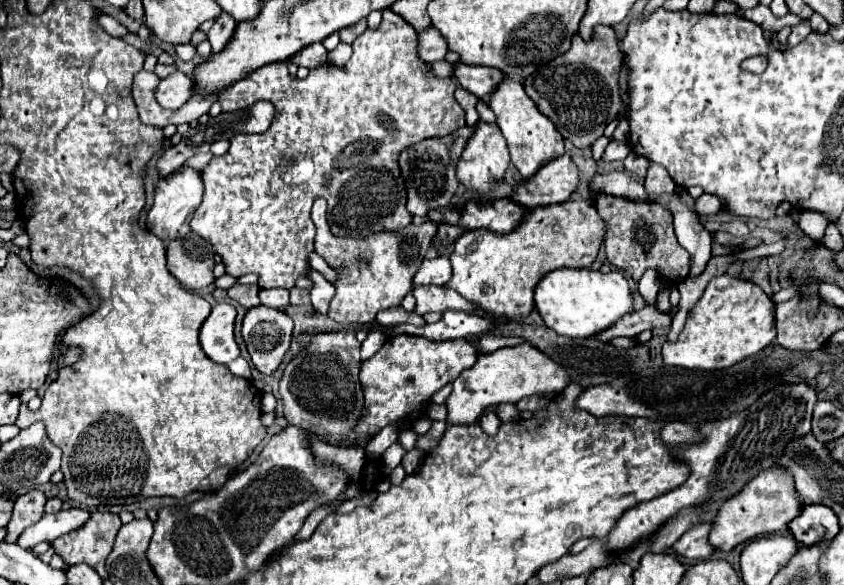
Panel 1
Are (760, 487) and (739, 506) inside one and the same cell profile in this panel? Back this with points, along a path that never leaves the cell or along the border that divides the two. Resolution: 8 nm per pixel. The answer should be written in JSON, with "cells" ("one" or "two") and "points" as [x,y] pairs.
{"cells":"one","points":[[755,482],[736,505]]}

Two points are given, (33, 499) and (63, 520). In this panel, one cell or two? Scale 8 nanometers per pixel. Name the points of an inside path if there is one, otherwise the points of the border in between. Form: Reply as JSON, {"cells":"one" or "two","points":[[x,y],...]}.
{"cells":"two","points":[[15,542],[25,530],[38,523],[45,514]]}

